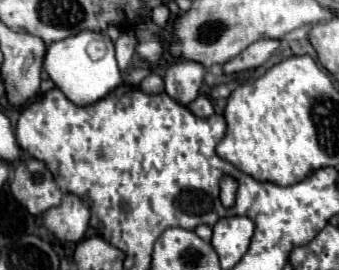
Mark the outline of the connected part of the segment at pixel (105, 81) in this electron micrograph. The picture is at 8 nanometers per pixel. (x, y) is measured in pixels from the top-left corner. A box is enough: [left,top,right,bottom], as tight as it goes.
[45,31,123,103]

